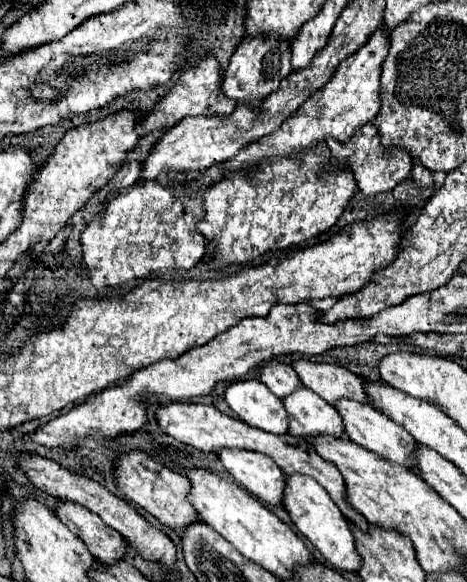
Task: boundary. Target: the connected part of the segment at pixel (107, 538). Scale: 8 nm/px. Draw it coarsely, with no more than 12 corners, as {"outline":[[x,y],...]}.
{"outline":[[60,499],[56,517],[112,563],[124,539],[90,509]]}

